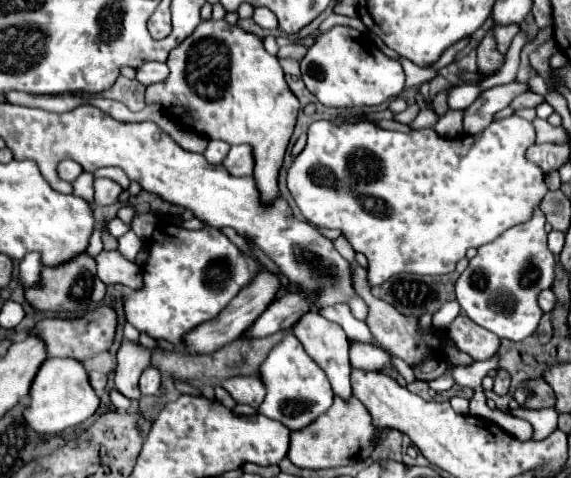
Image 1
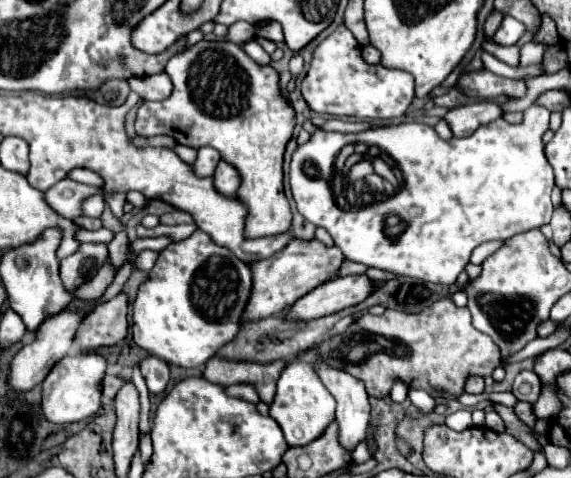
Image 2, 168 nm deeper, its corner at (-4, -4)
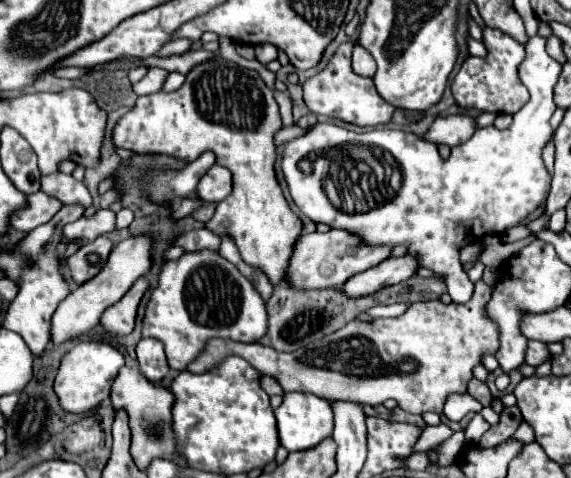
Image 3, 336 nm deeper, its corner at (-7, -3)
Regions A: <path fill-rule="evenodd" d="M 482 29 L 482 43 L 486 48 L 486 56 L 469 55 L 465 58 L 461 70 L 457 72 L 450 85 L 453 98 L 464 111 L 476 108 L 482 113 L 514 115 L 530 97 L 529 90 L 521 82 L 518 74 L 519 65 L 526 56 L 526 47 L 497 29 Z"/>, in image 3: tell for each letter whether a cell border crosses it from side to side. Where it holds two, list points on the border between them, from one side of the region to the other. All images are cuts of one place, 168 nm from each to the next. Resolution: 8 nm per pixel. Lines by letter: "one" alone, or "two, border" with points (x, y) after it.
A: one

